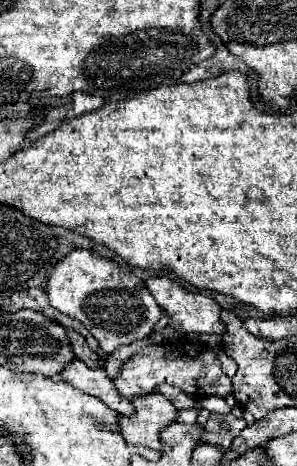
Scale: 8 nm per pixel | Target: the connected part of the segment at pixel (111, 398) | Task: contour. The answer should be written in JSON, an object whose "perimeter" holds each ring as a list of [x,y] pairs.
{"perimeter":[[[74,357],[64,371],[60,373],[60,381],[72,385],[74,389],[92,395],[100,401],[104,401],[104,405],[108,405],[112,411],[122,413],[122,415],[132,415],[132,403],[126,397],[120,397],[120,393],[116,391],[112,379],[108,379],[106,371],[102,367],[90,369],[88,365],[84,365],[84,361],[80,361],[78,357]]]}

